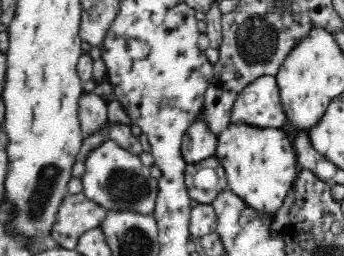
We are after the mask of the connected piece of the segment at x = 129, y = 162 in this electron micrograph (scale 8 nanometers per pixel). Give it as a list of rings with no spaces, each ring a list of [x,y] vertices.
[[[113,139],[93,148],[85,161],[86,169],[82,177],[83,192],[95,202],[109,209],[137,209],[141,213],[153,213],[157,198],[157,179],[150,175],[139,155],[133,154]]]

